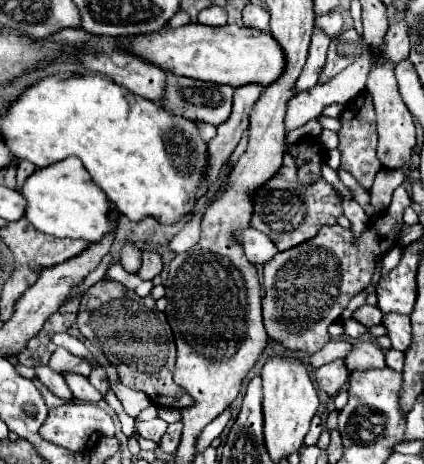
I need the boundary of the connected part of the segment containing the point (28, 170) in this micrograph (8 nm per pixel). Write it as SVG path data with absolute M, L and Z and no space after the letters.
M22 160L22 162L18 164L18 186L16 186L18 190L22 188L24 180L26 180L26 178L28 178L28 176L30 176L34 170L36 170L36 166L34 166L34 164L30 164L28 160Z

